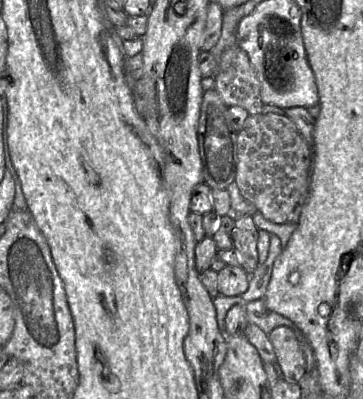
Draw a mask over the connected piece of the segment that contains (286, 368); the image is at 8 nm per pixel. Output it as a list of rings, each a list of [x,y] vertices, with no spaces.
[[[286,327],[274,328],[268,335],[281,367],[283,378],[298,383],[305,374],[306,359],[294,332]]]

